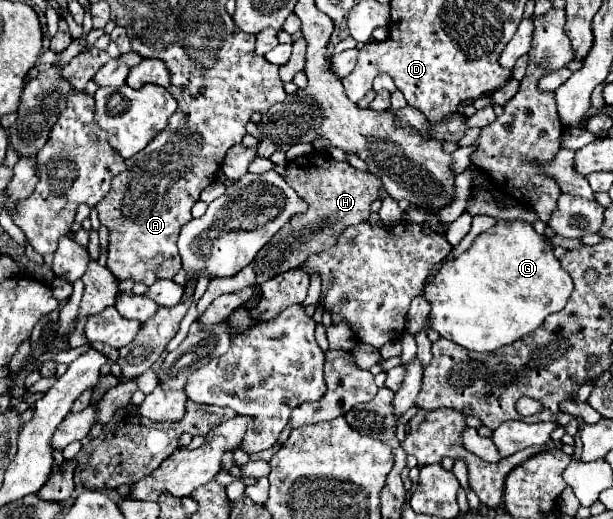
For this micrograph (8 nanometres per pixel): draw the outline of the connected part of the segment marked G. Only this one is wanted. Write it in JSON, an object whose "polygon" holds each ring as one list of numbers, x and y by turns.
{"polygon":[[498,220,496,226,478,234,464,254,454,262,446,262,440,272,426,282,424,296,432,306,432,330,468,350,490,352,528,336,542,326,548,314,560,312,572,294,572,286,570,274,560,268,560,260,554,256,554,246,546,236,538,234,534,226,524,220]]}

